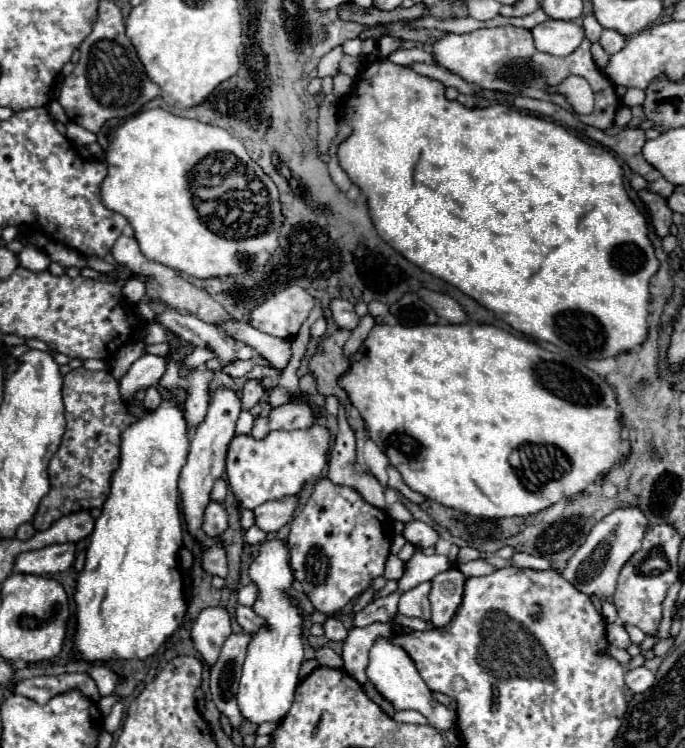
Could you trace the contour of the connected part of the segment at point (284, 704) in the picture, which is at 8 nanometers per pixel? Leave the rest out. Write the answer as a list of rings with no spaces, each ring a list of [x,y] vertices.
[[[266,540],[262,542],[260,552],[254,558],[254,564],[250,566],[250,578],[258,584],[258,598],[254,602],[254,612],[268,620],[270,630],[260,630],[252,634],[248,656],[244,662],[240,688],[238,688],[238,708],[244,716],[244,720],[252,724],[262,722],[280,722],[292,702],[294,702],[294,690],[300,682],[298,670],[304,660],[302,650],[302,616],[300,612],[290,604],[288,594],[284,594],[286,588],[292,586],[292,570],[288,566],[288,548],[280,540]]]

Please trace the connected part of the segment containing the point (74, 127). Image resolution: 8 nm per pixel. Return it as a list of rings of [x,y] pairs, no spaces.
[[[68,122],[68,124],[66,124],[66,138],[68,138],[74,146],[86,146],[86,144],[96,142],[96,134],[84,130],[82,126],[78,126],[78,124],[74,124],[74,122]]]

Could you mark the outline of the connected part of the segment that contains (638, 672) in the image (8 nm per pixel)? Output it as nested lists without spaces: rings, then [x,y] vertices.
[[[644,666],[626,672],[626,686],[628,686],[634,694],[648,690],[652,684],[654,684],[654,672],[650,672],[650,670],[644,668]]]

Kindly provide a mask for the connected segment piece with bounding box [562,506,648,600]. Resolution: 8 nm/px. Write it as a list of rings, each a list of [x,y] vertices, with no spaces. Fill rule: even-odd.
[[[622,506],[622,508],[612,510],[592,528],[586,542],[568,560],[562,576],[588,596],[598,594],[600,598],[612,600],[612,594],[618,582],[618,574],[622,566],[630,560],[630,556],[642,546],[646,530],[648,530],[648,518],[640,506]]]

